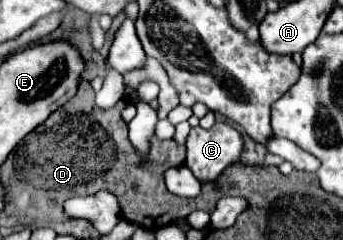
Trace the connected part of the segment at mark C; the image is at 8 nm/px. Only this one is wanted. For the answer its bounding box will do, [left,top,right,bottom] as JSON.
[186,121,244,182]

